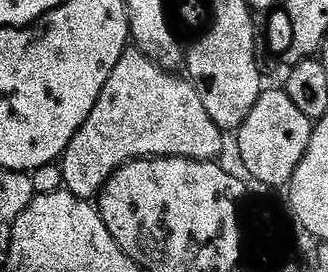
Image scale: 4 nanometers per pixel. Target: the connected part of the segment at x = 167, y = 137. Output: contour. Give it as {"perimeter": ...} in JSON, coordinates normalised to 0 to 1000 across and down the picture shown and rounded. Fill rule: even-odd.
{"perimeter":[[[390,180],[378,191],[366,224],[354,224],[354,254],[341,254],[341,283],[329,283],[280,415],[268,415],[268,445],[244,460],[232,504],[220,504],[207,548],[189,570],[183,610],[198,699],[247,732],[284,735],[341,636],[399,585],[500,570],[631,592],[668,581],[683,485],[665,471],[659,445],[646,445],[646,430],[634,430],[634,401],[622,401],[622,371],[610,371],[610,342],[598,342],[591,309],[546,276],[466,232],[436,188]]]}

